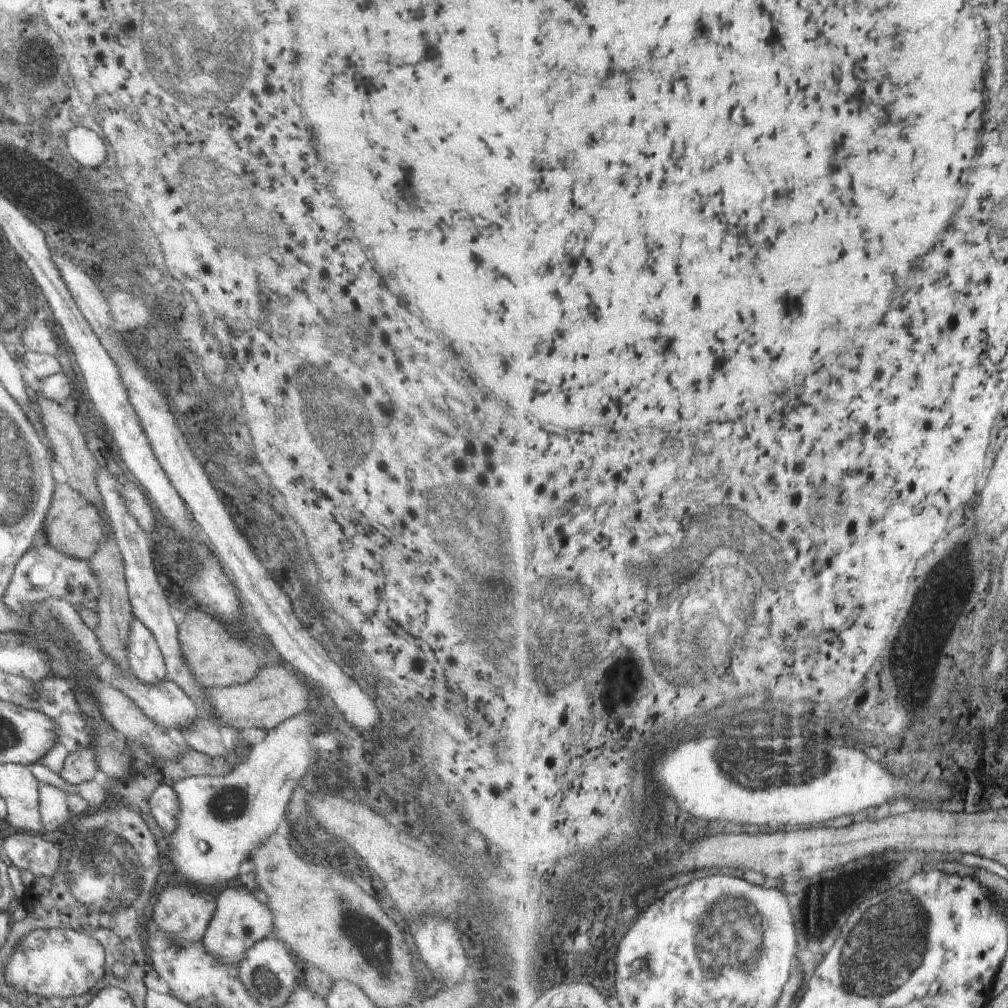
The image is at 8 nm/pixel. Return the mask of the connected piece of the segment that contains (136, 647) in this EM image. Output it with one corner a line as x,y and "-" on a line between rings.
134,615
128,622
128,630
126,660
131,673
146,684
160,684
166,677
166,666
152,632

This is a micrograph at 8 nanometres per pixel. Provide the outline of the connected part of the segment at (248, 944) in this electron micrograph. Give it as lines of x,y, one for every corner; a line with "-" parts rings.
230,886
224,888
215,898
217,905
214,917
204,934
201,942
206,948
208,954
212,954
212,958
226,966
226,964
236,964
244,960
246,952
260,942
262,938
268,938
272,933
272,914
268,910
268,906
261,898
260,894
254,894
248,890
246,886

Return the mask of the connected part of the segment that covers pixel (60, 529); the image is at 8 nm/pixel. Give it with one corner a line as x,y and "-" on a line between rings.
55,483
55,491
49,506
45,522
44,534
46,542
57,551
83,561
91,561
97,548
113,534
113,526
109,517
104,518
98,507
89,503
78,491
68,483

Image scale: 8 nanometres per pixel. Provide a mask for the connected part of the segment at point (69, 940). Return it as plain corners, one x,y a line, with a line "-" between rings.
70,929
36,930
26,934
4,966
6,980
18,992
46,1000
64,1000
86,994
105,974
102,946
88,934

